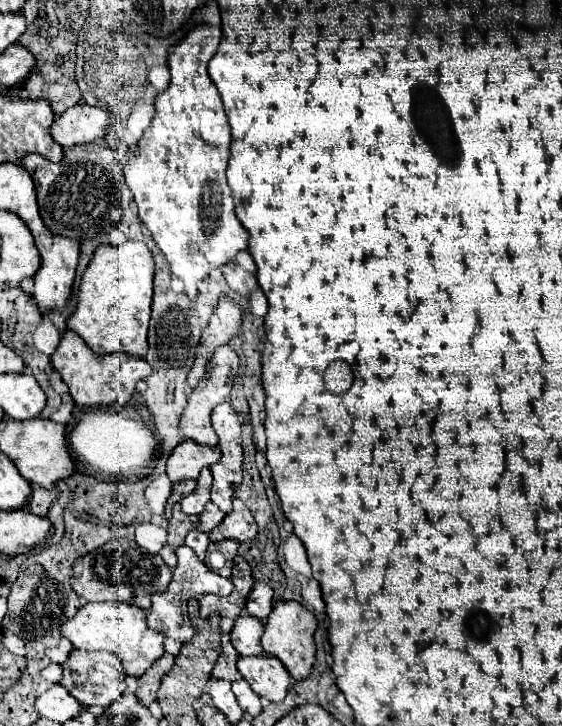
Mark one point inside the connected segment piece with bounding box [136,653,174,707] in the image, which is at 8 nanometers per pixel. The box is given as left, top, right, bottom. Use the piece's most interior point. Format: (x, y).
(148, 684)

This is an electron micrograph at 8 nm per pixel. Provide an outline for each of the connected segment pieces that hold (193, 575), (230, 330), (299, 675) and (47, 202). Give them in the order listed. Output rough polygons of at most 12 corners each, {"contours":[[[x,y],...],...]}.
{"contours":[[[182,545],[170,587],[146,613],[156,633],[186,643],[194,635],[192,597],[234,591]],[[220,297],[202,331],[190,387],[204,379],[214,349],[238,333],[242,309]],[[298,601],[274,603],[266,653],[296,683],[312,671],[316,617]],[[106,143],[60,163],[26,155],[40,217],[82,243],[120,221],[124,169]]]}

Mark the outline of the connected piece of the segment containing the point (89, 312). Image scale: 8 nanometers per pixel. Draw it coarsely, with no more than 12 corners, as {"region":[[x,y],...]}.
{"region":[[100,245],[68,329],[98,355],[148,351],[154,259]]}

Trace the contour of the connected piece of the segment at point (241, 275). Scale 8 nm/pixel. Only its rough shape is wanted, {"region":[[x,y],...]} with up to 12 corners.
{"region":[[238,263],[224,267],[232,291],[248,297],[258,289],[252,273]]}

